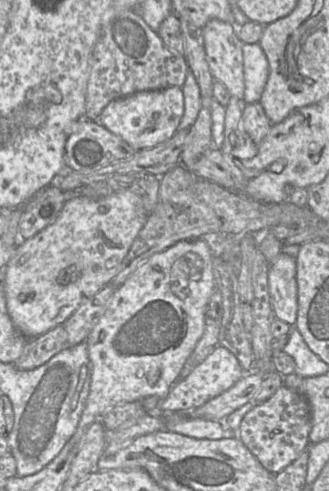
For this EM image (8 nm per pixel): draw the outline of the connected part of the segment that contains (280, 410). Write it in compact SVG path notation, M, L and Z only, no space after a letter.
M283 384L268 400L256 404L246 413L241 421L238 437L266 470L277 474L309 447L311 428L312 417L308 401Z

